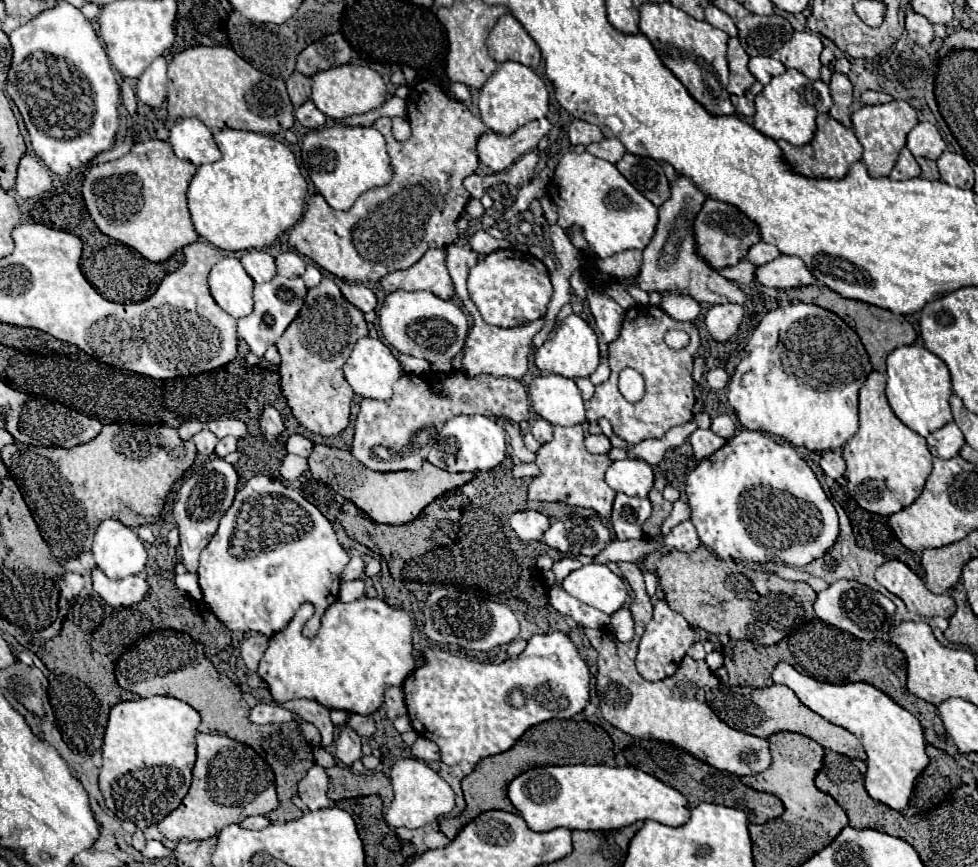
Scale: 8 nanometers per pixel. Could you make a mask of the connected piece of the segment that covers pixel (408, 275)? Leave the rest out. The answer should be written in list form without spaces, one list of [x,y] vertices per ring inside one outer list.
[[[431,248],[411,268],[389,272],[381,280],[381,286],[385,292],[425,290],[443,300],[451,300],[455,296],[451,276],[445,268],[445,250],[441,250],[441,248]]]

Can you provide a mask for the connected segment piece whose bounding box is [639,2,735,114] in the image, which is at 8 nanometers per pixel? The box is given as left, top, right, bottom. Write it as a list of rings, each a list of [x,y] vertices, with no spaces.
[[[669,2],[663,4],[643,4],[639,8],[639,28],[651,40],[663,64],[685,84],[689,94],[701,102],[713,114],[733,114],[735,108],[727,92],[727,42],[729,36],[707,24],[705,20],[695,20],[689,14],[681,12]]]

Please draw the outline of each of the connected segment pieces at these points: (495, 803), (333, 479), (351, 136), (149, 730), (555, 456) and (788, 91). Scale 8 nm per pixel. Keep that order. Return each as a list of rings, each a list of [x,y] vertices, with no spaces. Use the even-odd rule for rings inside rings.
[[[547,720],[541,722],[533,728],[529,728],[517,742],[513,748],[495,754],[495,756],[487,756],[483,758],[469,776],[463,778],[461,788],[465,794],[465,802],[467,808],[457,816],[457,818],[445,818],[439,820],[439,830],[453,840],[457,836],[457,832],[471,822],[475,816],[479,816],[481,812],[487,810],[505,810],[505,812],[513,812],[519,815],[515,810],[515,806],[509,802],[507,798],[507,786],[509,782],[535,768],[535,766],[547,766],[547,764],[605,764],[607,760],[613,758],[613,742],[609,738],[609,734],[601,728],[595,726],[591,722],[581,720]]]
[[[315,446],[309,456],[309,470],[317,482],[331,486],[337,494],[351,500],[359,510],[363,510],[371,520],[379,524],[407,524],[415,520],[421,510],[433,502],[443,492],[459,488],[473,480],[473,472],[451,474],[429,462],[423,464],[421,470],[401,470],[401,472],[375,472],[365,468],[351,452],[327,446]]]
[[[335,124],[311,130],[301,142],[301,162],[321,196],[335,210],[349,210],[365,190],[387,184],[391,176],[385,138],[375,128],[363,126]]]
[[[151,696],[133,702],[119,702],[109,712],[109,722],[103,736],[103,766],[99,774],[99,788],[107,808],[121,820],[131,820],[139,830],[161,822],[185,798],[191,784],[191,770],[195,764],[195,734],[199,714],[187,702],[171,696]]]
[[[555,426],[555,436],[551,442],[543,444],[537,450],[535,464],[541,468],[541,476],[537,476],[529,484],[529,500],[549,500],[549,502],[565,502],[569,506],[593,508],[601,518],[611,518],[611,508],[615,500],[615,492],[605,484],[605,470],[612,463],[607,454],[597,455],[587,452],[583,444],[583,428],[575,426]]]
[[[787,70],[781,76],[775,76],[761,94],[755,98],[755,122],[753,126],[773,138],[773,140],[787,140],[795,146],[803,146],[811,142],[815,134],[815,116],[819,112],[829,112],[831,108],[831,94],[829,86],[821,80],[811,80],[799,70]]]

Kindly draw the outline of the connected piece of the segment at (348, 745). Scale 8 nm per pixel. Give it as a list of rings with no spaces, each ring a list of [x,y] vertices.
[[[347,724],[339,728],[337,740],[335,740],[335,758],[343,764],[353,764],[361,756],[361,736]]]

